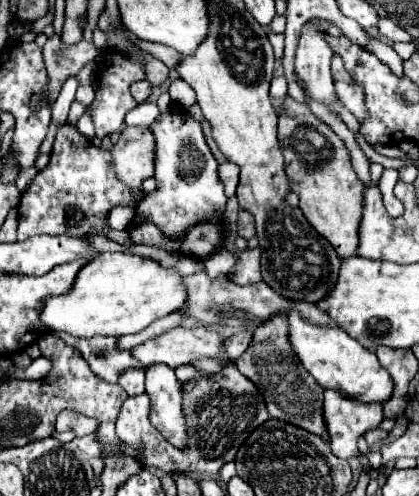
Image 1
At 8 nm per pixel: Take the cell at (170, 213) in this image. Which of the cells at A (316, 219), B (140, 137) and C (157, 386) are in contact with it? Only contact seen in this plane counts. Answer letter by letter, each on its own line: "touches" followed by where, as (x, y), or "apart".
A: apart
B: touches (154, 150)
C: apart

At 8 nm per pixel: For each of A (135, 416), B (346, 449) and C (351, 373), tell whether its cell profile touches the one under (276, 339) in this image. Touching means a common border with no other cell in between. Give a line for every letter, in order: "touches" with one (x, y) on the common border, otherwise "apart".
A: touches (255, 385)
B: touches (323, 415)
C: touches (297, 356)

